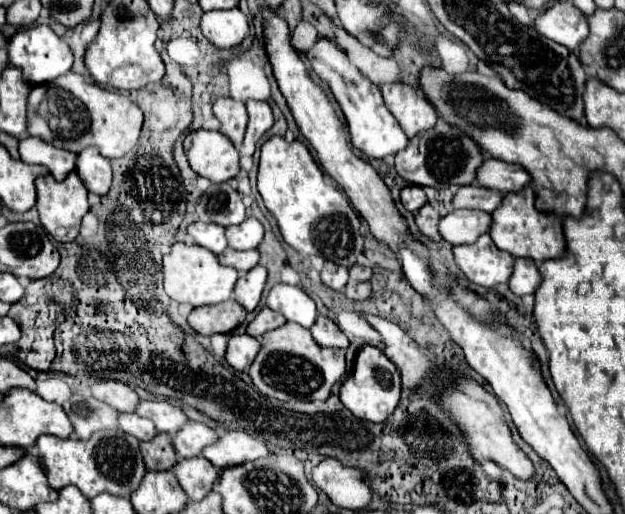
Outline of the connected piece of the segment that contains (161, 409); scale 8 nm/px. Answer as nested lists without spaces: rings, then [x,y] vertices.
[[[167,400],[141,402],[137,408],[137,414],[153,420],[157,432],[167,432],[167,434],[177,434],[189,420],[179,406],[173,406]]]

